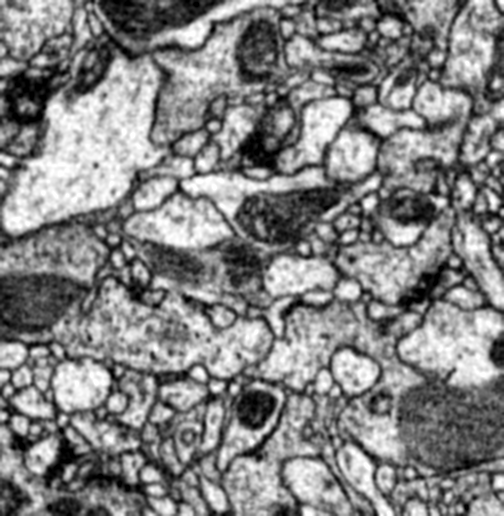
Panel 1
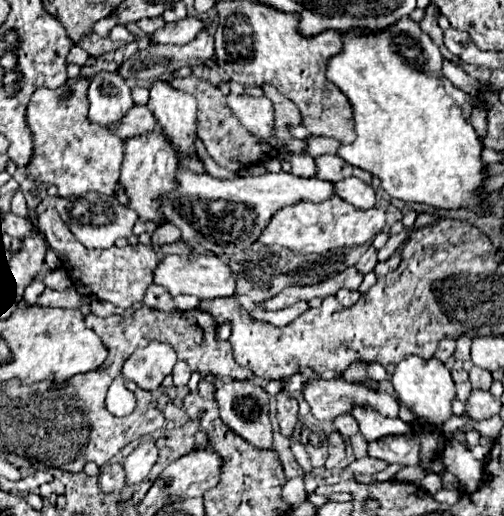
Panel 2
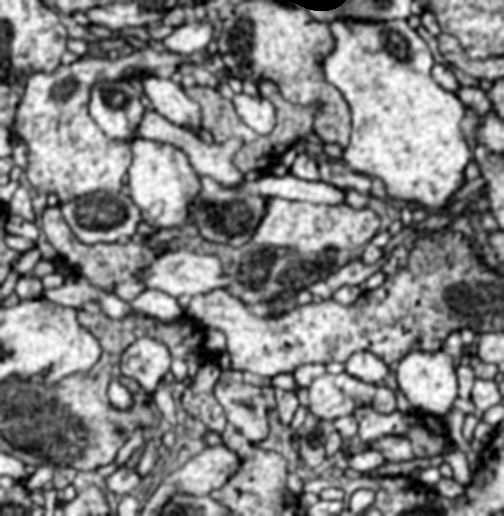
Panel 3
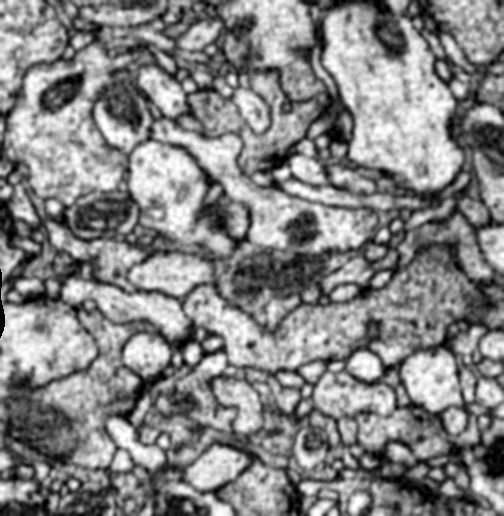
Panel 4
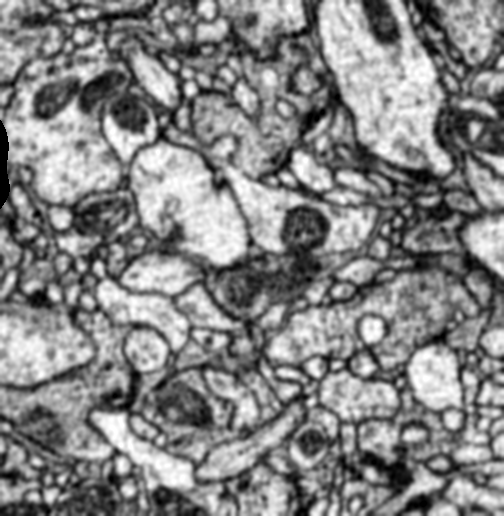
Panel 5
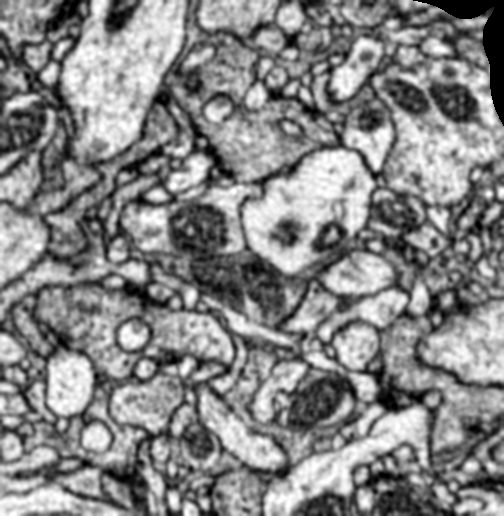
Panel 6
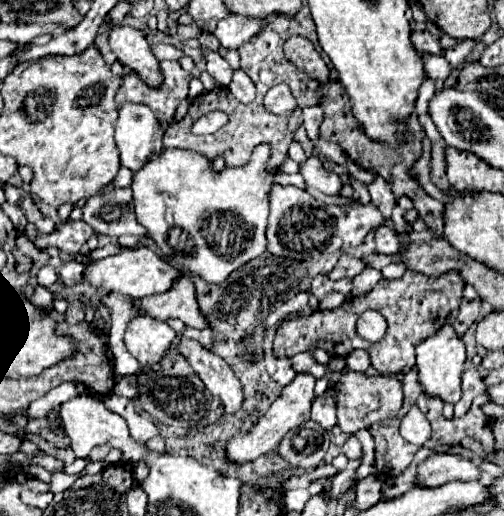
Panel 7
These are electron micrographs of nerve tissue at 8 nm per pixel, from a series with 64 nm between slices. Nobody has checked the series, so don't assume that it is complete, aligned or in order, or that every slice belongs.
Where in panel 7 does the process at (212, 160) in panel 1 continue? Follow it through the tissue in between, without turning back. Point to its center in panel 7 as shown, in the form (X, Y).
(317, 177)

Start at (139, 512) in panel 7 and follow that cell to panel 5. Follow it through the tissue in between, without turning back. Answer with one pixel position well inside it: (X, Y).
(129, 489)

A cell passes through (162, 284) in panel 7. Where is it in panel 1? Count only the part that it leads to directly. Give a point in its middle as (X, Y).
(289, 275)

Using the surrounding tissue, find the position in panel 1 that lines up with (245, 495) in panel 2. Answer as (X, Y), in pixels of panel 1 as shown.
(254, 496)

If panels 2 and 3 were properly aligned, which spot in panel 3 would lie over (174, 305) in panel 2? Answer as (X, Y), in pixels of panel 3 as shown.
(171, 305)

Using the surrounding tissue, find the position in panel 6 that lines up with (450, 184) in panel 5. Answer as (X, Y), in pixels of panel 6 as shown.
(46, 188)

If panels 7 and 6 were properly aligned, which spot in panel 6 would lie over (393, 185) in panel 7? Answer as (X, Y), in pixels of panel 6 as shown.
(105, 188)

